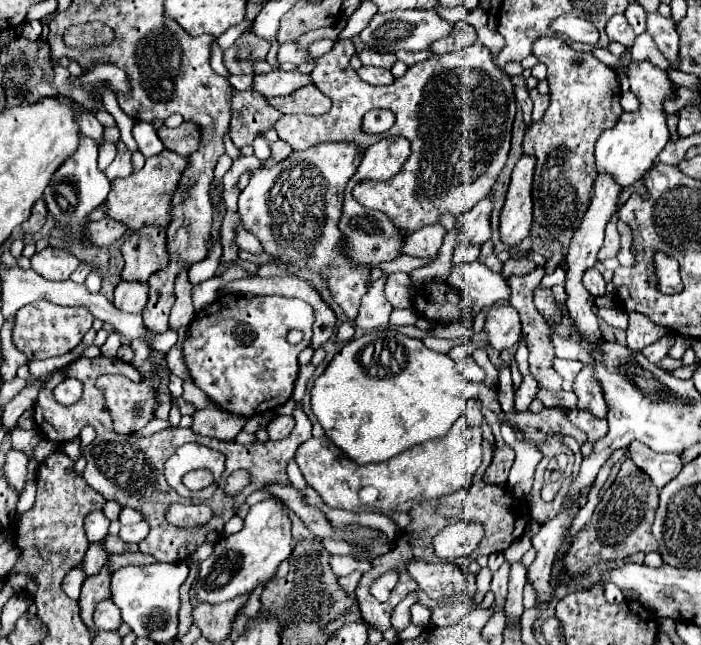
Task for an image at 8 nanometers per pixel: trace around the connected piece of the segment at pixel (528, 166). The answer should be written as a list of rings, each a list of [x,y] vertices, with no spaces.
[[[523,154],[517,166],[513,168],[507,198],[499,216],[499,236],[501,242],[507,246],[517,246],[525,236],[529,236],[533,220],[533,168],[535,158],[529,154]]]

